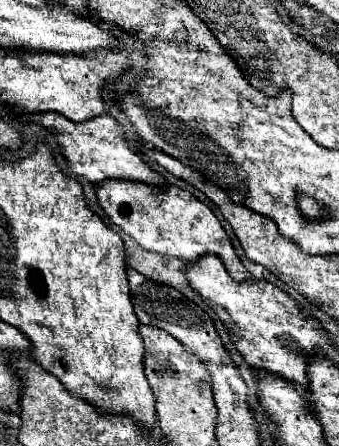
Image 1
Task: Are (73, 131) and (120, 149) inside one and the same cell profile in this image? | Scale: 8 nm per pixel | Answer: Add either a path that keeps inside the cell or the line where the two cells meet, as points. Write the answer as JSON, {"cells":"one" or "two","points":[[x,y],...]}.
{"cells":"one","points":[[119,151]]}

